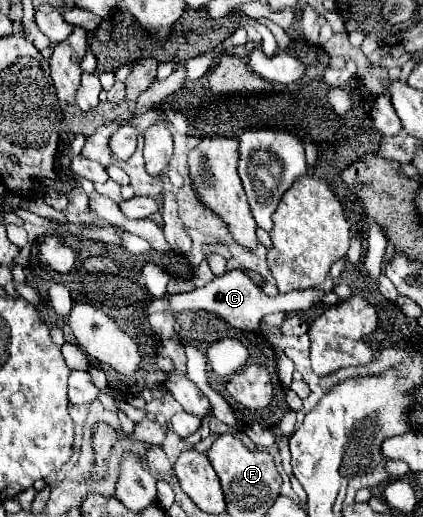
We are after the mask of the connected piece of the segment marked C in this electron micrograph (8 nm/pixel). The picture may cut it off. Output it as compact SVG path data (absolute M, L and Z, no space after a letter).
M232 269L220 277L214 277L208 285L204 287L198 287L194 289L192 293L180 293L180 295L170 295L168 301L166 299L154 299L150 305L148 305L148 313L154 313L154 311L166 311L170 309L172 313L180 313L180 311L198 311L198 309L204 309L204 311L210 311L210 313L216 313L220 315L226 323L230 323L232 327L236 329L244 329L244 331L254 331L260 327L260 321L262 317L266 317L268 313L274 313L274 311L286 311L286 313L296 313L296 311L304 311L304 309L310 309L312 303L320 301L324 293L322 291L290 291L290 293L278 293L274 297L268 297L258 285L254 285L250 281L250 277L240 271L240 269Z

